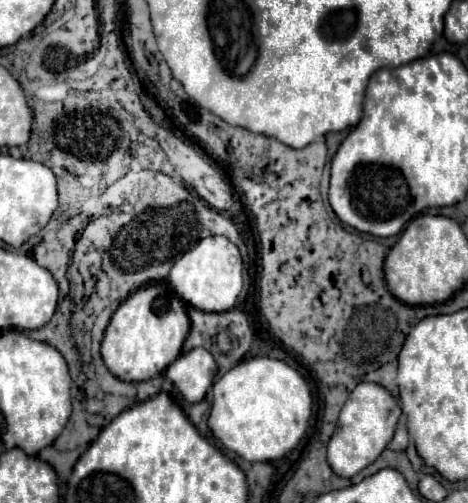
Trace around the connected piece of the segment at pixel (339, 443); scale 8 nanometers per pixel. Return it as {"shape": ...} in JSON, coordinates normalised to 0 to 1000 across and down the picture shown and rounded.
{"shape":[[[765,761],[735,801],[718,857],[701,881],[701,920],[709,936],[726,948],[756,948],[765,936],[799,920],[838,873],[855,821],[859,817],[846,805],[842,789],[816,765]]]}

